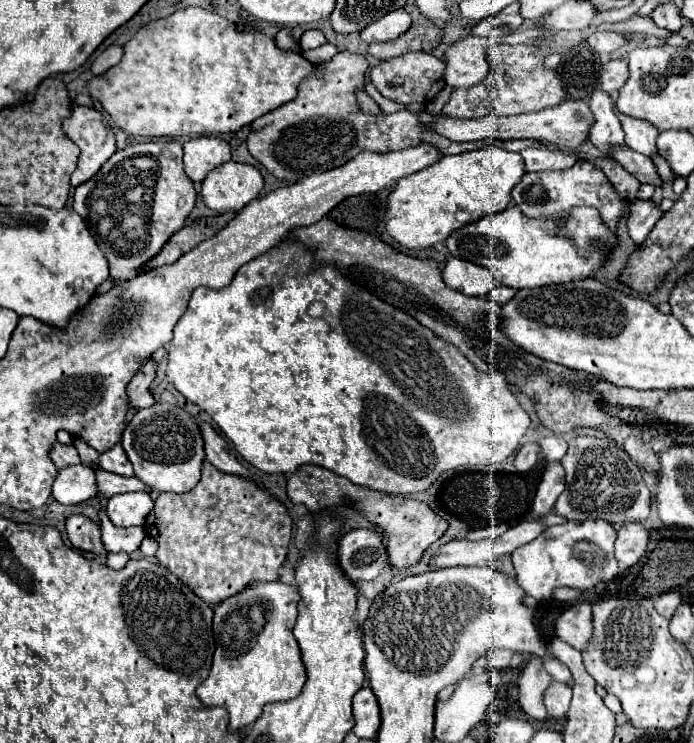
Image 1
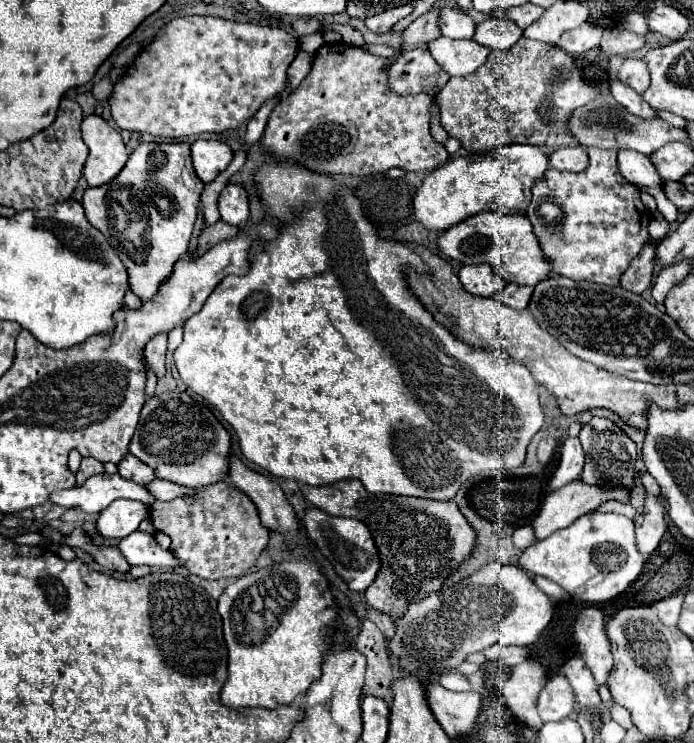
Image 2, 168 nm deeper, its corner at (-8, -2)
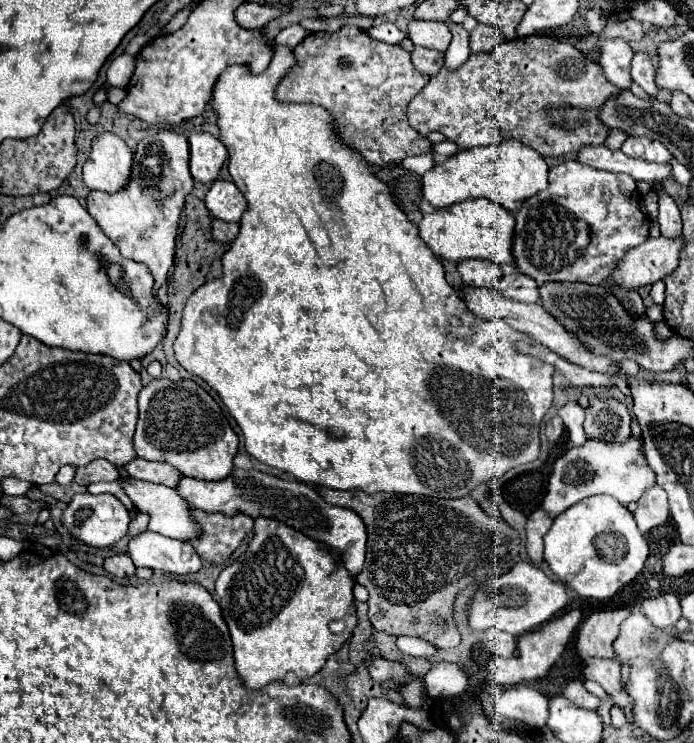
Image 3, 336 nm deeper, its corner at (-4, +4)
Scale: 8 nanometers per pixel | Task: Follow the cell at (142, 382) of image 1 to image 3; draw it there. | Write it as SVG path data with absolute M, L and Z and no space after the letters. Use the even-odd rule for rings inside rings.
M156 132L146 136L134 154L134 168L132 180L128 188L118 194L104 194L104 192L90 192L88 196L88 212L102 228L102 232L118 246L124 258L132 258L136 262L144 262L152 276L156 278L156 290L166 286L168 270L174 264L174 250L176 250L176 236L178 236L178 222L180 210L184 206L186 194L192 190L192 176L188 168L188 138L176 132ZM146 156L160 158L160 174L146 176L142 160Z

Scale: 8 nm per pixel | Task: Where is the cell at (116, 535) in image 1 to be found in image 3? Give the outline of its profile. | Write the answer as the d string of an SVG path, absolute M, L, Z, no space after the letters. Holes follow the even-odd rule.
M150 530L130 538L128 554L136 566L182 576L194 574L202 568L202 558L196 554L192 544L154 534Z

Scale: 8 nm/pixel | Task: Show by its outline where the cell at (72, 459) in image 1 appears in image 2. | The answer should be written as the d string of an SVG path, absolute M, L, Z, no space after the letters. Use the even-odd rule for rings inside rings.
M82 458L80 468L76 472L76 482L84 482L84 478L90 478L92 474L100 474L100 472L104 472L104 468L102 468L102 464L98 460Z

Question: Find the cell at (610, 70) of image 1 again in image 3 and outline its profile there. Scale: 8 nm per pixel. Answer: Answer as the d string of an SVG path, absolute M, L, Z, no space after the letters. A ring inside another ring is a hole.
M636 52L632 58L632 78L638 82L648 96L658 96L660 88L656 84L656 66L650 62L650 56L644 52Z

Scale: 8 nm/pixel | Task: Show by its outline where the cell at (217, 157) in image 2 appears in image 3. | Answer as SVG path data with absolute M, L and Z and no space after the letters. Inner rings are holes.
M192 134L190 142L190 172L198 182L214 182L220 174L228 150L212 134Z

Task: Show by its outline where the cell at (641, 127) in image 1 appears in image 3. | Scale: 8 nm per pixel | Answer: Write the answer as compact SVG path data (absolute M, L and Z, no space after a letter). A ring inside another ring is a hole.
M602 38L598 40L600 46L600 64L604 68L604 74L612 84L626 90L630 88L630 60L634 56L634 50L628 42L620 38Z

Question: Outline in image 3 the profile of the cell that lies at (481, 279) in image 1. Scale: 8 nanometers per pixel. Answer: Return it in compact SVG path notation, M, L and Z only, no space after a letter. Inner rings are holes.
M462 260L458 262L458 272L466 286L494 288L502 278L502 270L492 260Z

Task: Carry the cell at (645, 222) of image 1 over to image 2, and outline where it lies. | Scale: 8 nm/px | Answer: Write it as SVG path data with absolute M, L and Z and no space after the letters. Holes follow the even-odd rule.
M654 242L646 244L628 266L626 274L620 280L620 286L632 290L634 294L642 294L646 288L650 288L654 274L654 252L656 252L656 244Z

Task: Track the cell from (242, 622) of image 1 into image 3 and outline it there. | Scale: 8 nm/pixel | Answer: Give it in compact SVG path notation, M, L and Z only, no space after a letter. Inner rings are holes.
M256 518L252 532L254 538L248 542L246 552L220 572L216 580L216 600L230 628L236 670L246 688L260 690L274 680L282 680L286 672L294 672L300 680L314 676L324 666L326 658L350 638L358 624L356 600L352 594L356 580L352 580L352 574L348 574L340 556L328 550L326 544L316 542L278 520Z

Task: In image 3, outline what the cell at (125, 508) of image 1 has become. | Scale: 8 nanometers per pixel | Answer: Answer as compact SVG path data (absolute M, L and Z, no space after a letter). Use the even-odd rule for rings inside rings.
M88 492L84 494L74 494L70 504L64 508L62 518L60 518L62 526L68 530L68 534L80 542L84 542L86 546L104 550L114 546L120 538L126 536L128 532L128 524L130 524L130 512L126 510L126 506L112 494L100 494L100 496L92 496Z

